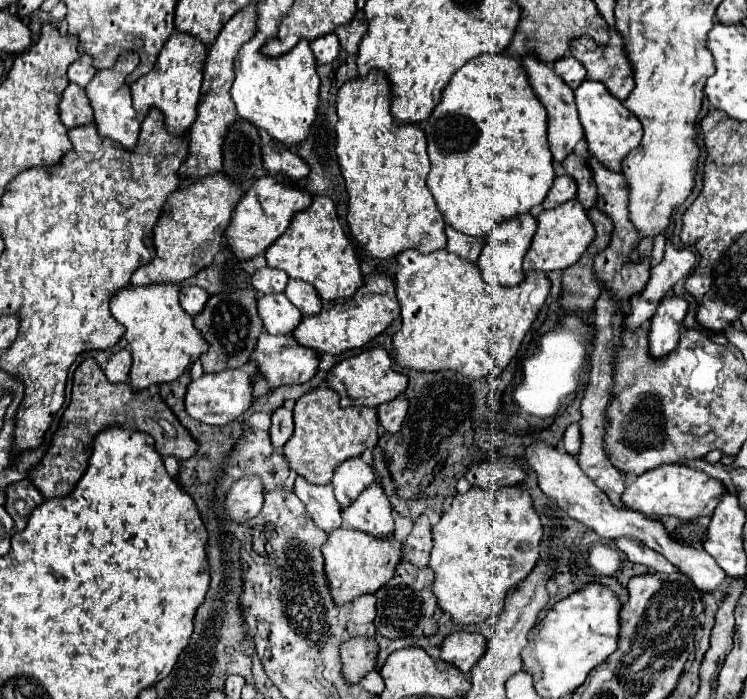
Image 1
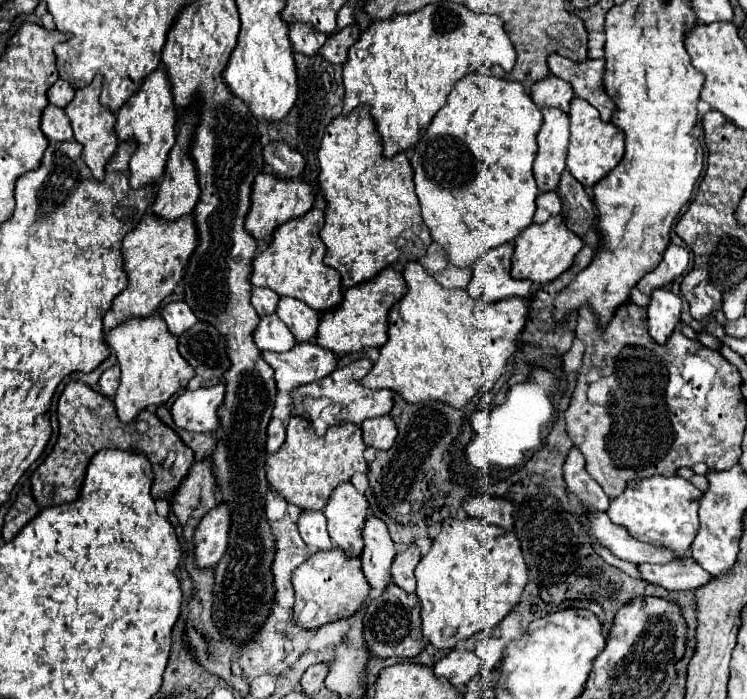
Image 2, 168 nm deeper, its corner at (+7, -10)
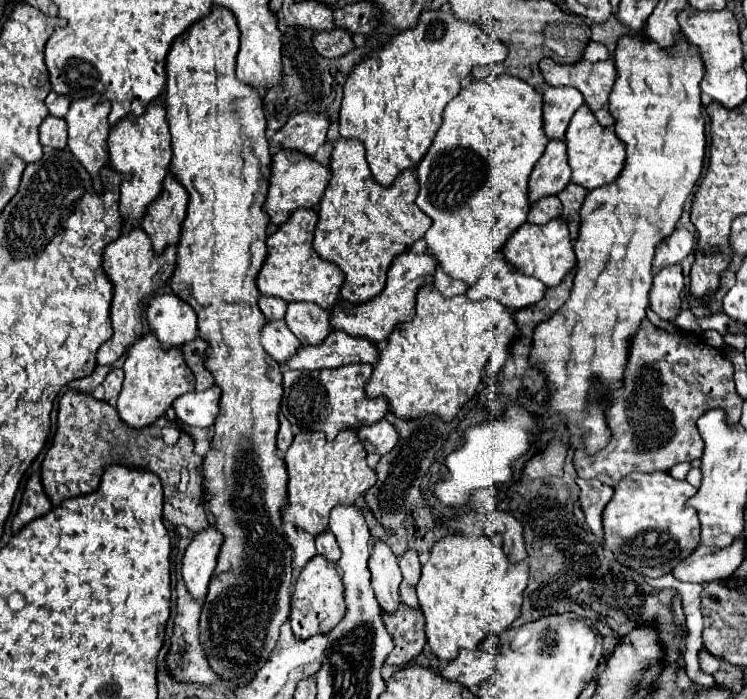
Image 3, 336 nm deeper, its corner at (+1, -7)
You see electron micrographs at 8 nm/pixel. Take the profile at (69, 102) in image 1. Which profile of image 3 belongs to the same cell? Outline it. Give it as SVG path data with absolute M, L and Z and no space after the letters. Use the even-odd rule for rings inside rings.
M46 117L40 125L40 143L54 149L64 149L68 141L68 125L64 125L64 119Z

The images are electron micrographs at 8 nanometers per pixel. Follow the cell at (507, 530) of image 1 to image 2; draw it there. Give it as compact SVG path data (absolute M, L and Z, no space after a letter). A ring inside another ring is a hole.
M444 520L442 532L434 538L430 552L416 566L416 596L420 600L422 634L438 650L452 650L458 642L472 634L494 628L518 602L528 582L526 562L520 550L520 542L514 532L502 532L502 528L488 526L480 520Z

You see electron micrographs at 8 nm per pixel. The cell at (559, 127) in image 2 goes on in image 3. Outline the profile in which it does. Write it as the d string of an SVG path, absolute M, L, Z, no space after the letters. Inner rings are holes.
M548 141L546 151L538 159L530 175L530 201L546 195L558 195L570 183L570 167L564 141Z

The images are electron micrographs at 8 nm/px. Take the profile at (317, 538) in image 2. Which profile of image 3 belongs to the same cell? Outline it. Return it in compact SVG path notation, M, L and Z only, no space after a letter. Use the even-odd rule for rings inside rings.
M330 529L320 533L320 535L316 535L316 551L320 555L324 555L332 563L336 563L340 559L340 547L336 545L336 539L332 537Z

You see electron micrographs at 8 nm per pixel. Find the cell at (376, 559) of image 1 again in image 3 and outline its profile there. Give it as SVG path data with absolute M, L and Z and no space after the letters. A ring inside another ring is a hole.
M312 557L296 579L296 593L292 597L292 631L296 639L308 639L318 633L330 633L340 619L344 617L344 583L340 581L340 573L332 561L324 561L324 557Z

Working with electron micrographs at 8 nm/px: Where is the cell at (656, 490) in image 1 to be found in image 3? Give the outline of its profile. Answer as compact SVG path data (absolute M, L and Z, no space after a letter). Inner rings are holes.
M630 473L626 475L616 487L614 497L606 505L602 513L604 521L604 547L612 551L614 559L622 565L634 569L636 573L648 575L648 577L662 577L670 573L684 557L688 557L700 543L700 521L698 513L686 505L688 497L696 495L696 487L692 487L688 481L678 481L670 473ZM646 531L654 531L654 537L650 537L650 545L644 543L644 537L640 537Z

